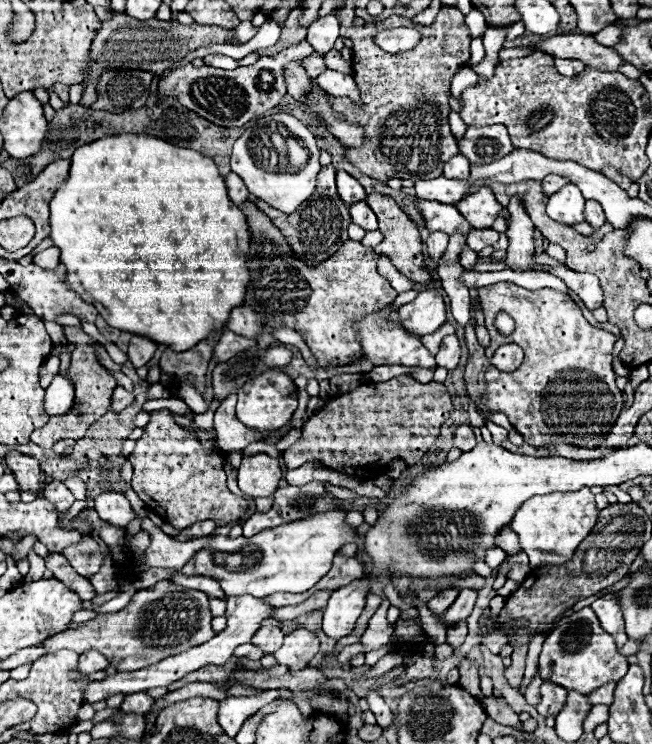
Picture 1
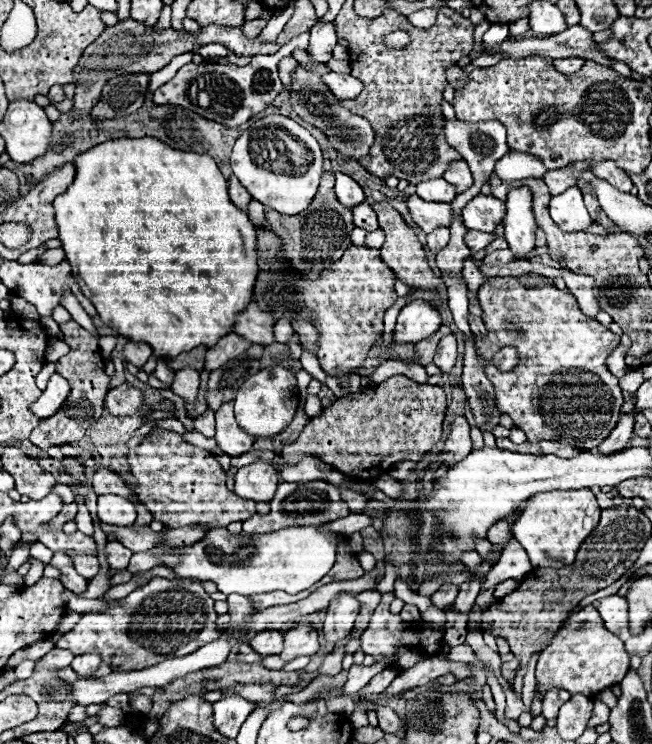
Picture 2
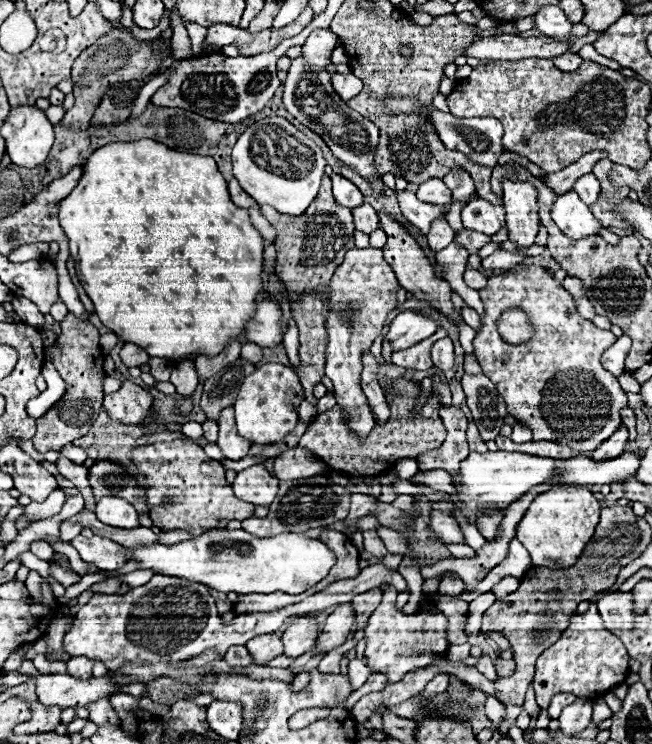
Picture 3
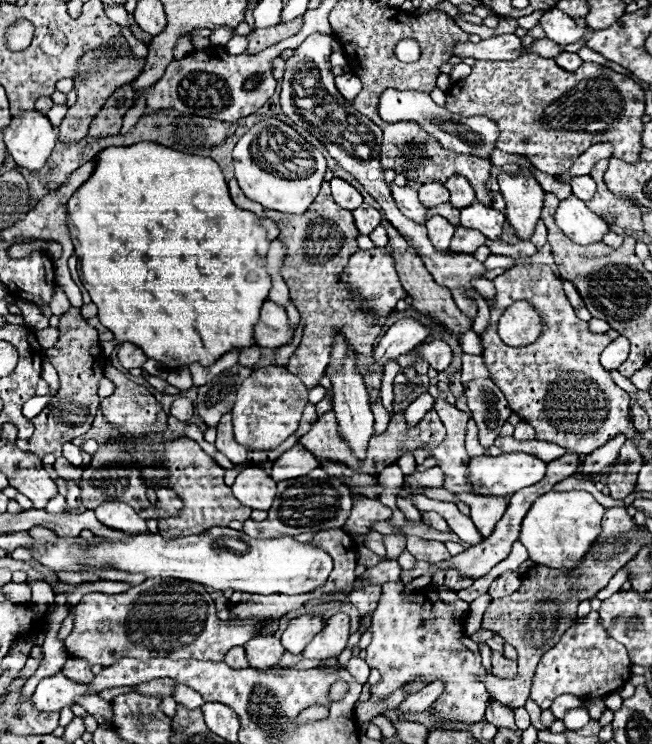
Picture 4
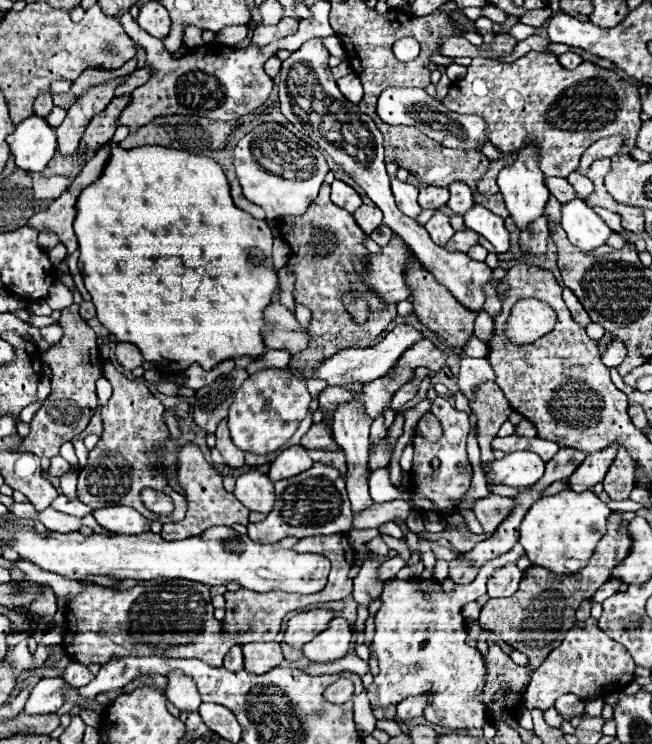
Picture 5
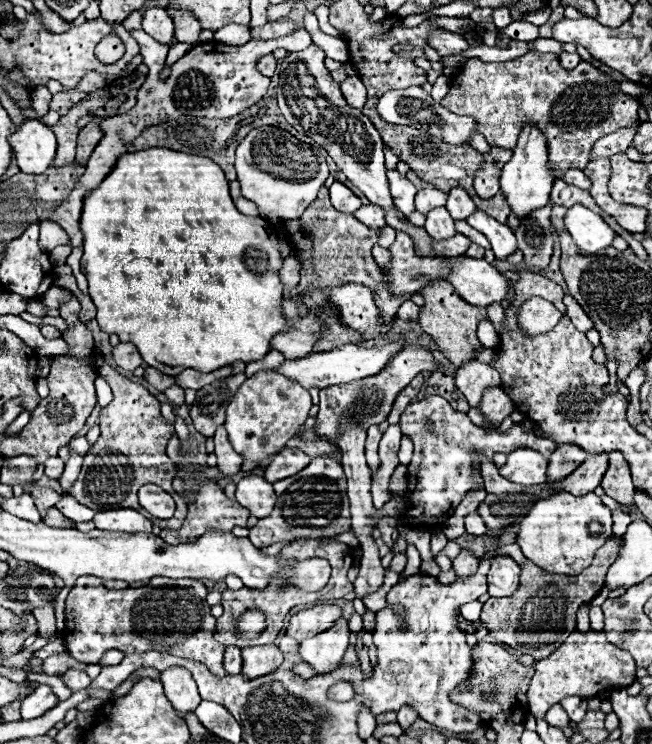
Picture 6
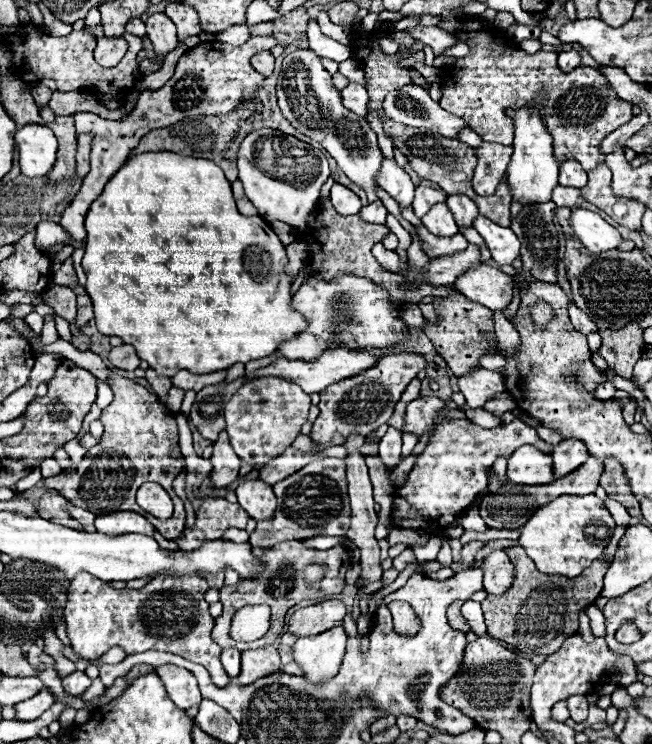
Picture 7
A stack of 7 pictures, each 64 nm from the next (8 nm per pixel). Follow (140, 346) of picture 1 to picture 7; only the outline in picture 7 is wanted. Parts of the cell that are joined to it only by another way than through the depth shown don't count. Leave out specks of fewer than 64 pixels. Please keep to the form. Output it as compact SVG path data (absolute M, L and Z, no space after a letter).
M122 344L122 346L112 348L108 360L116 368L122 368L122 370L136 370L140 366L140 358L138 358L134 346L130 346L130 344Z

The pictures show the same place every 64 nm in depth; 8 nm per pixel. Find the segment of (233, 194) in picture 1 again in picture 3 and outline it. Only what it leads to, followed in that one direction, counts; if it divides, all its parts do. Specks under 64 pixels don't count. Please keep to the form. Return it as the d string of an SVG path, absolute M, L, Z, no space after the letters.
M232 178L230 182L228 182L228 188L230 188L230 198L232 198L232 202L238 206L238 208L252 208L252 206L258 206L242 188L240 188L240 184L238 184L238 180L236 178Z

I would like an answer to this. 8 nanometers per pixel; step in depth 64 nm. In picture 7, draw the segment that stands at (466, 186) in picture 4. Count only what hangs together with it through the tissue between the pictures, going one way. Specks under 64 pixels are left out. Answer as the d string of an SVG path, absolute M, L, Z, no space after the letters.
M450 194L446 200L446 206L454 214L454 220L458 226L472 226L474 218L478 216L476 204L464 194Z

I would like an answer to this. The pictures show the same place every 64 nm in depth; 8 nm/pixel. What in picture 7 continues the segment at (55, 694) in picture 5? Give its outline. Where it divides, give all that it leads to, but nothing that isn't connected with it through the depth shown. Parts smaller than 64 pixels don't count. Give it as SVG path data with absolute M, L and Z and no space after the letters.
M40 690L36 696L14 704L16 708L16 720L36 720L44 710L48 710L54 704L54 696L48 690Z

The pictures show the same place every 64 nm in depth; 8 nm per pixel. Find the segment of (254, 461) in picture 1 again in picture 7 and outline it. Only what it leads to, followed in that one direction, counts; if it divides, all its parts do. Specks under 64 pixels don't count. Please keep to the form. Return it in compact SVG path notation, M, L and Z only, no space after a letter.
M244 480L236 488L238 504L250 514L254 520L268 520L274 516L276 510L276 496L272 492L272 486L262 480Z

